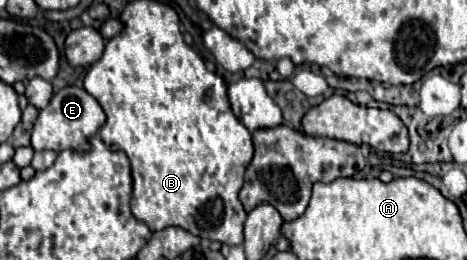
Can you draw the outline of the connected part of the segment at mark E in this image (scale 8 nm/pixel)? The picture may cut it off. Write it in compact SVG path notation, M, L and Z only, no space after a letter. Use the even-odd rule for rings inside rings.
M66 86L52 96L46 108L40 110L34 122L34 130L32 130L32 148L34 150L56 150L56 152L62 152L66 148L88 150L90 148L88 138L98 134L104 120L106 120L104 110L84 88Z

